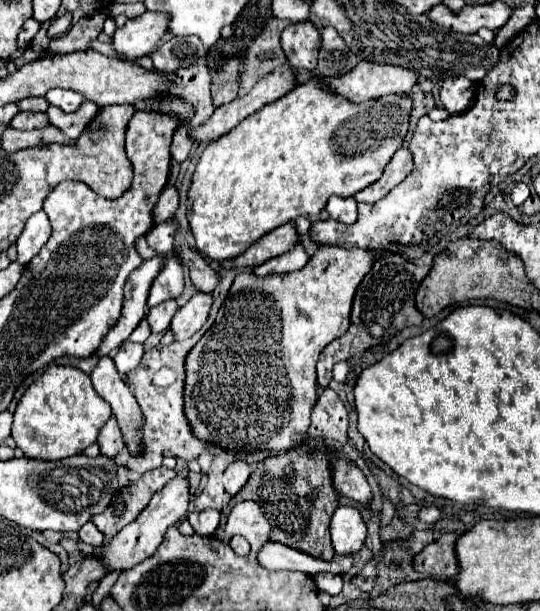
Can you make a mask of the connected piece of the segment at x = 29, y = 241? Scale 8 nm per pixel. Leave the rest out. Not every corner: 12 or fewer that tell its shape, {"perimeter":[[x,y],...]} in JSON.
{"perimeter":[[46,212],[30,216],[16,242],[18,262],[28,264],[52,234]]}

